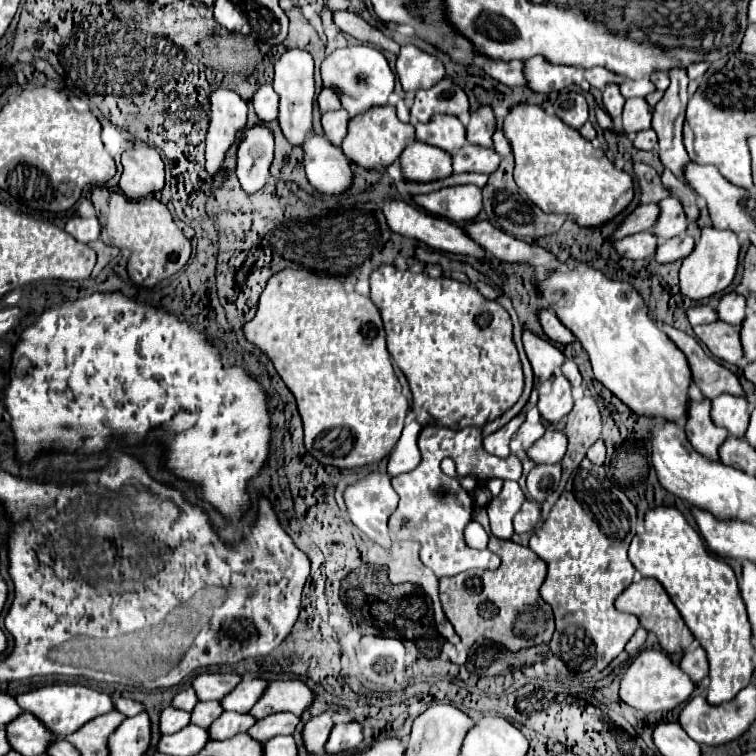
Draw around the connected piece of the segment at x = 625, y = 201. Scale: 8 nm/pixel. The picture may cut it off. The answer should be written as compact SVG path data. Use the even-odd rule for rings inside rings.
M529 103L513 105L503 121L503 135L509 139L513 155L515 155L513 177L515 177L517 187L525 191L529 199L537 207L541 207L545 213L571 213L575 215L579 225L597 227L613 219L615 215L619 215L633 199L631 175L615 169L601 149L593 147L593 143L583 139L577 129L567 127L561 119L555 117L555 114L551 114L539 105L529 105Z

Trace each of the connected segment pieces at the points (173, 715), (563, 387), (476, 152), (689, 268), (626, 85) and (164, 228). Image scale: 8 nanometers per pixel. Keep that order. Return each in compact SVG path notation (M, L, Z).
M167 707L163 713L161 713L161 723L159 723L159 729L163 735L167 733L175 733L183 727L187 727L191 721L191 715L183 709L175 709L175 707Z
M557 377L553 381L551 393L539 397L537 409L547 423L559 423L573 409L573 397L571 397L569 381L565 377Z
M471 143L463 145L453 155L453 173L487 173L491 175L499 167L501 157L493 149L475 147Z
M703 227L701 237L695 243L691 255L683 259L683 265L679 269L679 285L681 293L691 299L705 299L715 293L721 293L735 277L735 269L739 263L739 241L733 231L727 229L715 229L715 227Z
M645 77L645 79L639 79L639 81L623 81L621 83L621 93L625 97L647 97L649 93L655 91L655 85Z
M107 189L93 191L93 205L101 223L101 241L119 249L129 249L131 257L127 263L129 279L137 285L153 287L157 281L175 275L191 255L191 243L175 225L169 209L155 197L131 201L121 193Z

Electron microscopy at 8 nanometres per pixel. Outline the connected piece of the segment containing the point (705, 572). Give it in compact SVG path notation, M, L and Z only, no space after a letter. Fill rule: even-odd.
M653 507L645 513L645 531L633 537L629 561L643 577L653 577L665 587L687 627L707 651L711 667L707 701L719 705L735 697L751 679L751 657L755 649L751 645L751 625L733 569L707 551L699 533L675 507Z

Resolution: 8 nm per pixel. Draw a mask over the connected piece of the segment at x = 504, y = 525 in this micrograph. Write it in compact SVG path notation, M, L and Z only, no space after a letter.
M505 480L499 495L493 498L487 507L490 528L493 535L509 539L513 535L511 519L523 503L523 491L518 482Z

